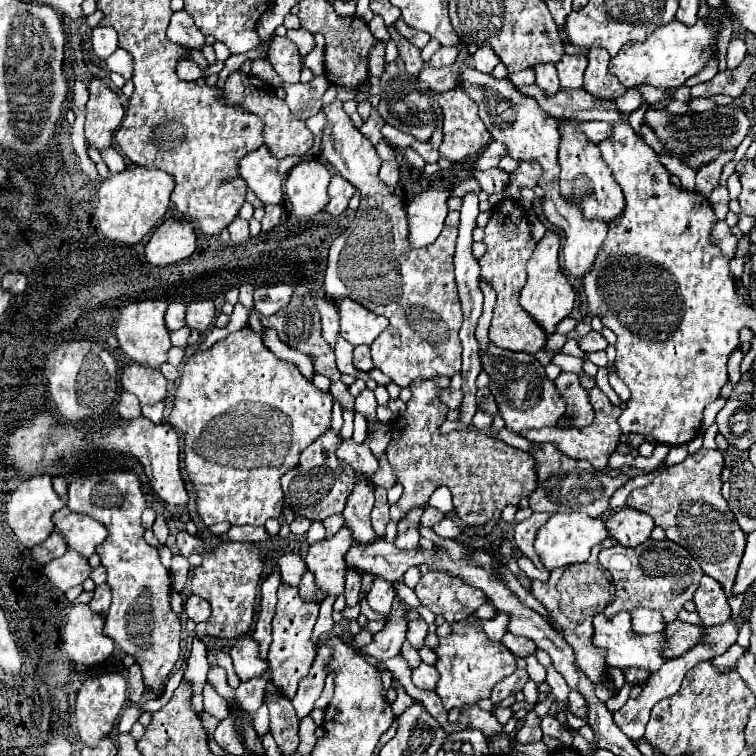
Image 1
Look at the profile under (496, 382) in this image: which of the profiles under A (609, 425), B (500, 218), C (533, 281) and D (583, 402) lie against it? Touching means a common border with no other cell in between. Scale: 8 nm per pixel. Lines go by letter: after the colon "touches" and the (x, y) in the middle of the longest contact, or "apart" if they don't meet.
A: touches (538, 428)
B: touches (511, 350)
C: apart
D: touches (562, 402)

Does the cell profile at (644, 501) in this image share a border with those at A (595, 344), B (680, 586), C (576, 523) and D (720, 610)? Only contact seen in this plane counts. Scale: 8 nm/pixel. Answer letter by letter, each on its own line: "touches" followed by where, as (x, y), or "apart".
A: apart
B: touches (689, 553)
C: apart
D: touches (722, 591)

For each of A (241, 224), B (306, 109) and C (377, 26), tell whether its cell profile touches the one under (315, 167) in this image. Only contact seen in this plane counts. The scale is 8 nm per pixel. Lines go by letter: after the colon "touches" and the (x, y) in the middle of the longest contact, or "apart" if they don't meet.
A: apart
B: apart
C: apart

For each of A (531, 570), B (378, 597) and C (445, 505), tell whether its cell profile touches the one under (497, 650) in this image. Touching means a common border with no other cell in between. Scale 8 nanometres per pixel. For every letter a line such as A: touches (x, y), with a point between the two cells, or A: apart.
A: apart
B: apart
C: apart

